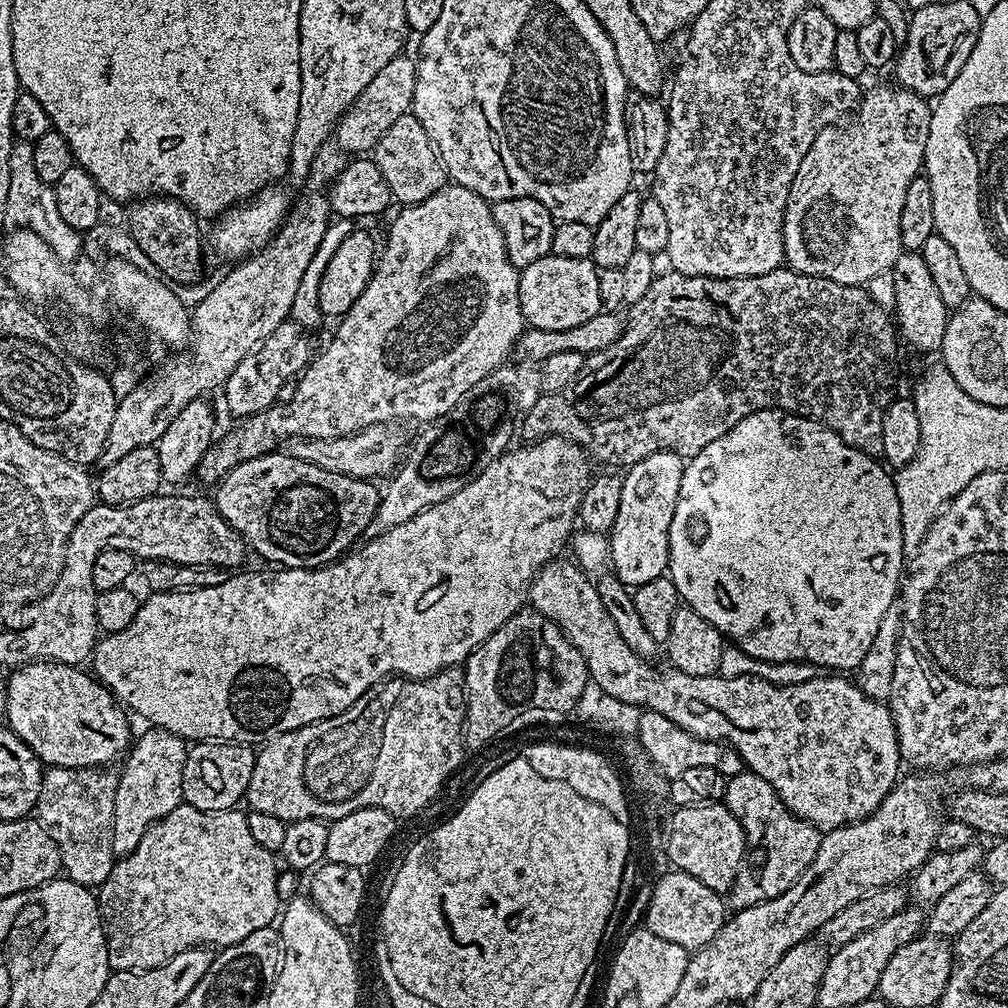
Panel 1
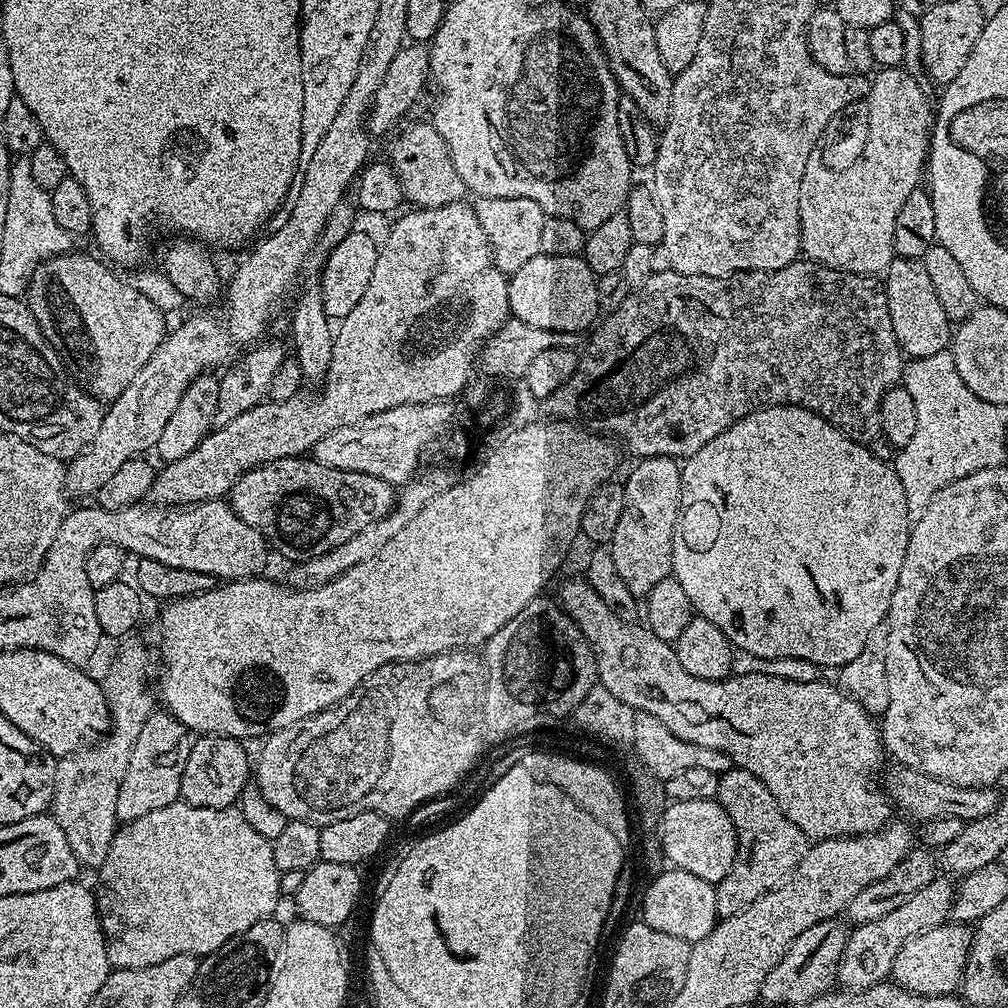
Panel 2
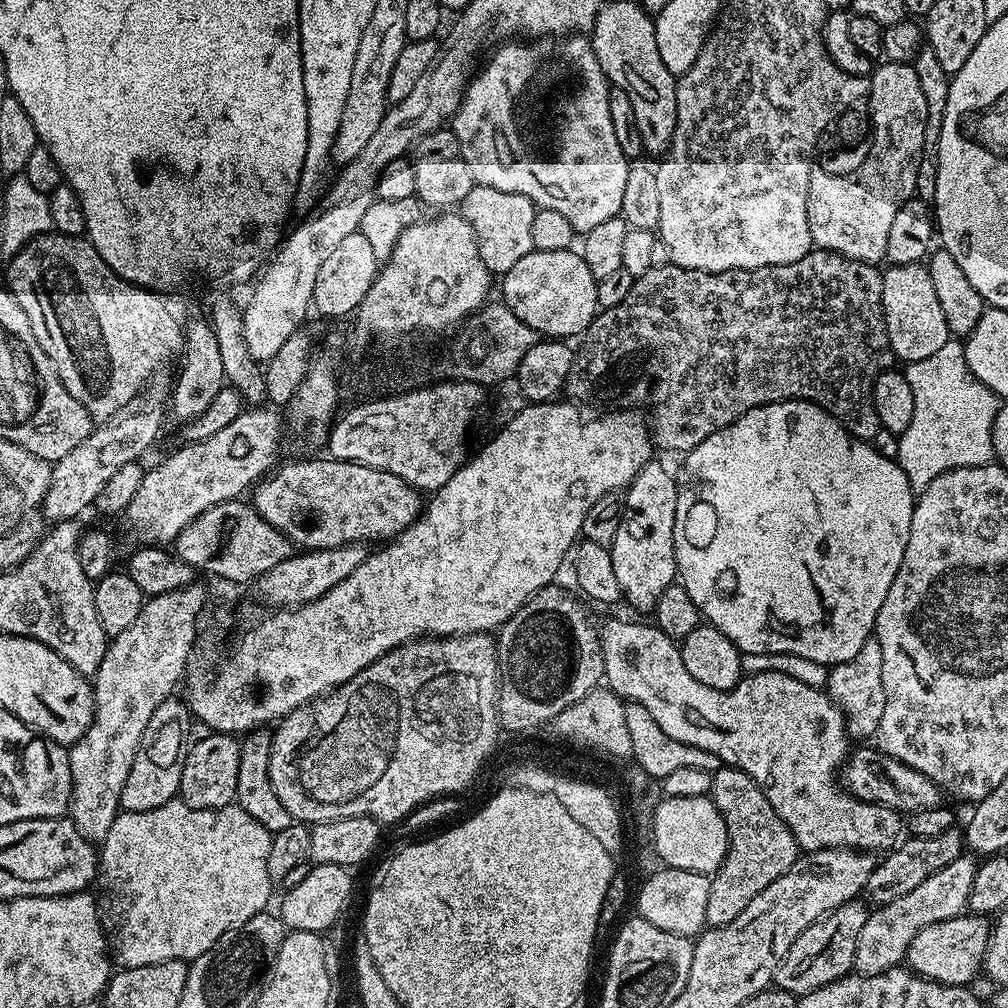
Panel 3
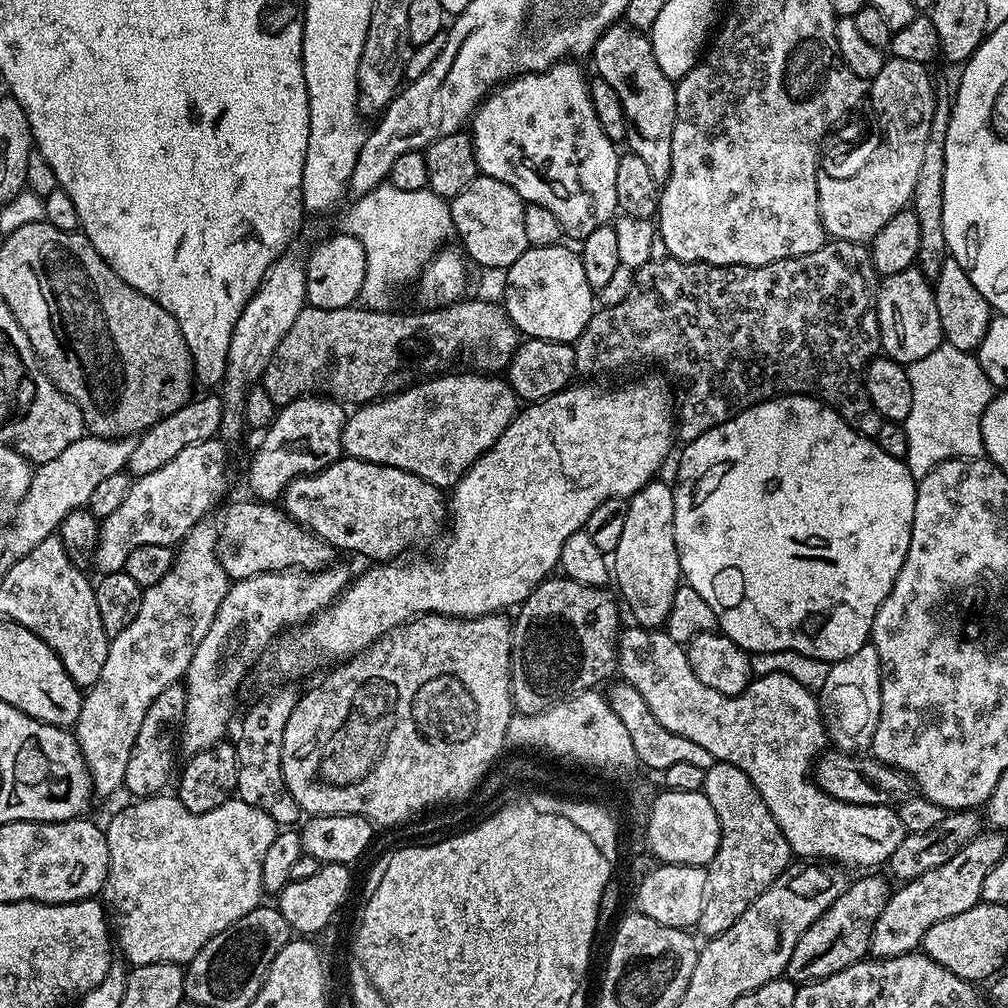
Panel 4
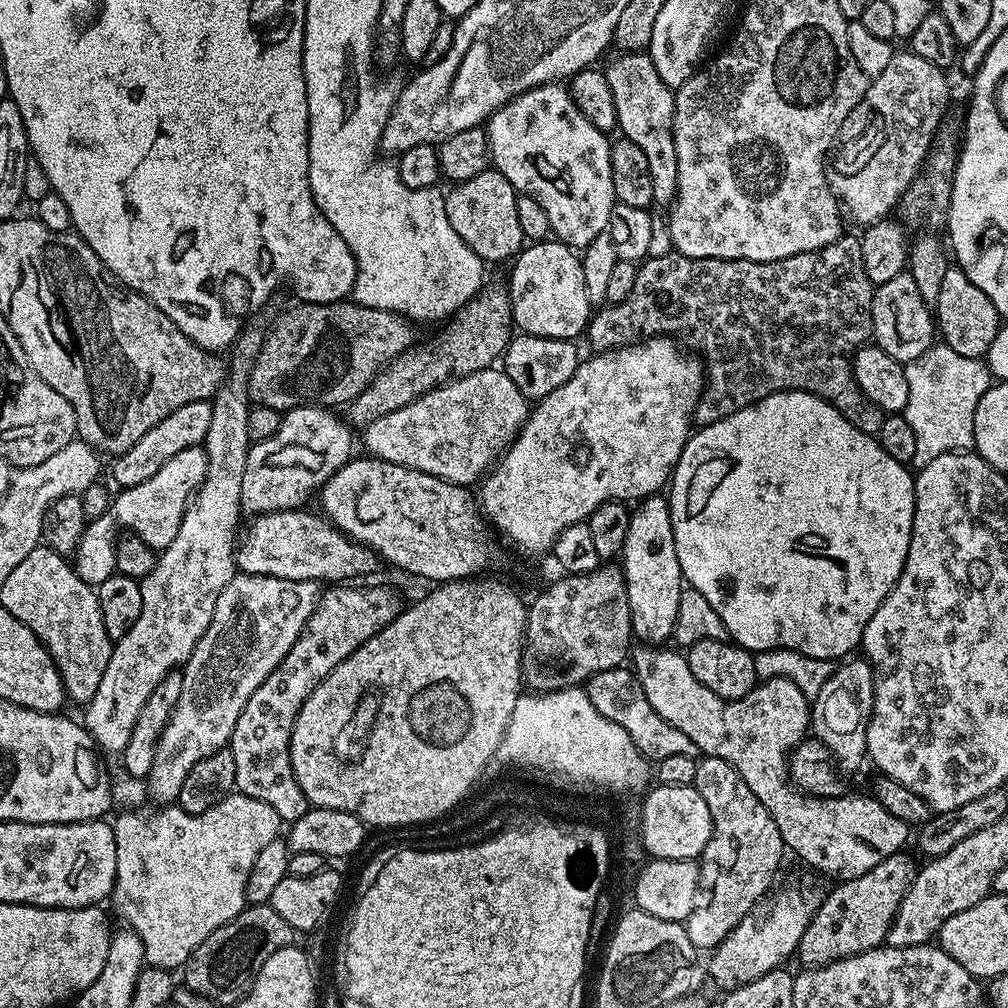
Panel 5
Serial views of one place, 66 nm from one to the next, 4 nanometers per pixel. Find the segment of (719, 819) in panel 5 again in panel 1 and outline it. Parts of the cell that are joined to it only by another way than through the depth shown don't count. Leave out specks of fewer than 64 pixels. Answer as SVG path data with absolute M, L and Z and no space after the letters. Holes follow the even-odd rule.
M742 771L727 777L724 781L724 798L722 803L728 807L730 814L738 818L744 831L744 839L749 845L764 851L764 861L760 868L751 872L748 866L741 867L740 873L734 878L731 888L726 893L726 900L733 909L749 908L755 904L766 902L770 898L778 898L814 862L814 854L818 854L820 837L819 828L810 822L798 818L778 798L774 786L766 782L766 778L758 778L758 774Z

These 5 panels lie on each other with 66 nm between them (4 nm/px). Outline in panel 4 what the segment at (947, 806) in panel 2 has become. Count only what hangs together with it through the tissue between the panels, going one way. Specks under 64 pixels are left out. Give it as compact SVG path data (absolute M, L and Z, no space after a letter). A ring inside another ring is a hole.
M825 750L814 761L817 786L830 798L847 804L862 806L899 805L910 792L910 781L904 773L868 754L853 754L839 750Z

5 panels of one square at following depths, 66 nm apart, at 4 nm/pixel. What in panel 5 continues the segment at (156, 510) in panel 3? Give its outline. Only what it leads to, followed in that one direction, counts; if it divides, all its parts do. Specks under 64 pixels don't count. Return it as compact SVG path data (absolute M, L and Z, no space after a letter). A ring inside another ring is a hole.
M203 447L187 448L182 450L182 454L174 454L174 458L170 458L170 462L166 462L166 466L154 474L154 478L146 478L146 482L130 489L130 515L134 522L132 532L151 548L162 550L170 546L178 534L178 526L182 526L184 511L189 508L196 489L207 476L208 456Z

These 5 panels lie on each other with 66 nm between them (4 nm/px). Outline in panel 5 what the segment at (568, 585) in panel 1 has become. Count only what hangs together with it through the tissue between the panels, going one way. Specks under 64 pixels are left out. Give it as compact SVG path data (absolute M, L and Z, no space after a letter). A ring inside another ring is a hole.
M668 646L638 648L631 653L630 664L642 690L646 690L646 698L650 698L650 706L654 706L654 710L658 710L658 714L662 714L670 726L682 730L682 734L686 734L686 738L690 738L690 742L694 742L704 756L717 756L734 766L746 786L754 790L754 798L758 798L758 802L766 806L770 818L774 818L774 826L778 826L778 834L782 834L784 847L791 855L793 852L798 859L805 860L814 871L833 876L833 881L843 882L857 880L862 874L874 870L878 862L901 851L907 840L909 843L909 825L890 814L890 810L886 810L874 798L848 800L809 796L790 782L787 759L792 749L801 744L810 732L810 700L802 694L802 690L798 690L798 686L794 686L794 682L776 676L773 680L757 683L750 694L742 698L723 700L714 694L714 690L706 690L706 686L702 686L702 682L690 674L687 655L679 651L671 652Z

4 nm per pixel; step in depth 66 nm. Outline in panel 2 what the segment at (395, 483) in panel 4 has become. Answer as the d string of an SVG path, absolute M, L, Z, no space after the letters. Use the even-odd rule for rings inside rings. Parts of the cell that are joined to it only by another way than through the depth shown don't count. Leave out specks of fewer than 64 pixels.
M304 456L278 458L274 462L266 462L254 470L242 474L237 478L236 485L232 487L230 493L230 503L233 510L238 514L238 518L242 518L242 522L246 522L246 526L254 526L254 530L258 530L258 534L262 534L264 539L268 541L271 551L273 553L281 552L288 559L288 562L299 562L301 560L309 560L310 558L318 558L320 554L326 554L326 550L334 550L334 546L342 546L342 542L346 542L346 538L358 534L358 530L362 530L366 526L370 526L370 522L382 518L392 509L395 502L396 492L394 491L393 485L388 484L382 478L374 478L374 474L366 474L365 472L351 472L350 470L338 470L330 466L322 466L317 460L305 458Z

